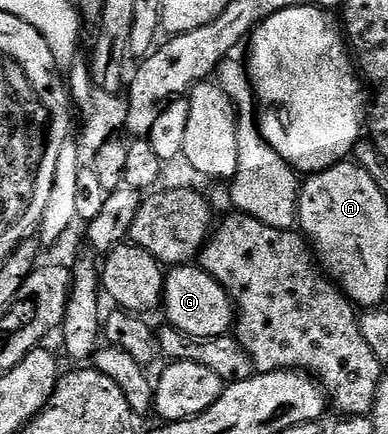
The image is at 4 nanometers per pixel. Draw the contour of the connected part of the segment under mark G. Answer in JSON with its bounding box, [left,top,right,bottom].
[163,263,235,338]

